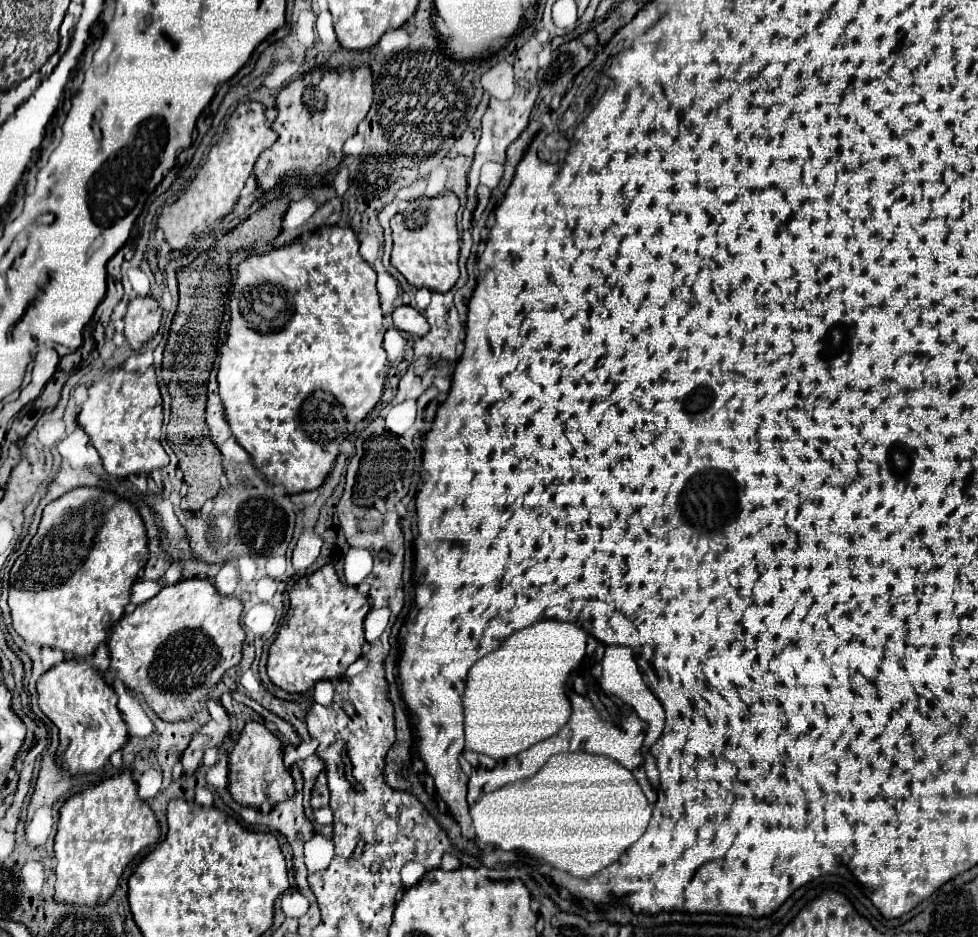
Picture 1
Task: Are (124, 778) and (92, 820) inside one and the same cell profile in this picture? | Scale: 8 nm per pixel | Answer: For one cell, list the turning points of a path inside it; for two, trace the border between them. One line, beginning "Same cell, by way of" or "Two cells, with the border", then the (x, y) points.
Same cell, by way of (91, 801), (93, 816)

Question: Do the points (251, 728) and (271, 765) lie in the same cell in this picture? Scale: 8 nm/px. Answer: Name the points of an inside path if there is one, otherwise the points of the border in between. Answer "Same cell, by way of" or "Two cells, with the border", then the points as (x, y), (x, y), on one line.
Same cell, by way of (275, 761)

